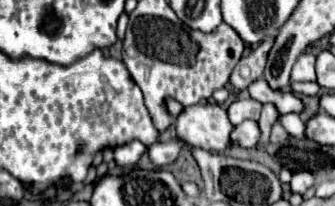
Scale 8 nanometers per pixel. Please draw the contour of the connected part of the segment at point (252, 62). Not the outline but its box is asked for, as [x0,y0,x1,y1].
[230,38,274,92]

